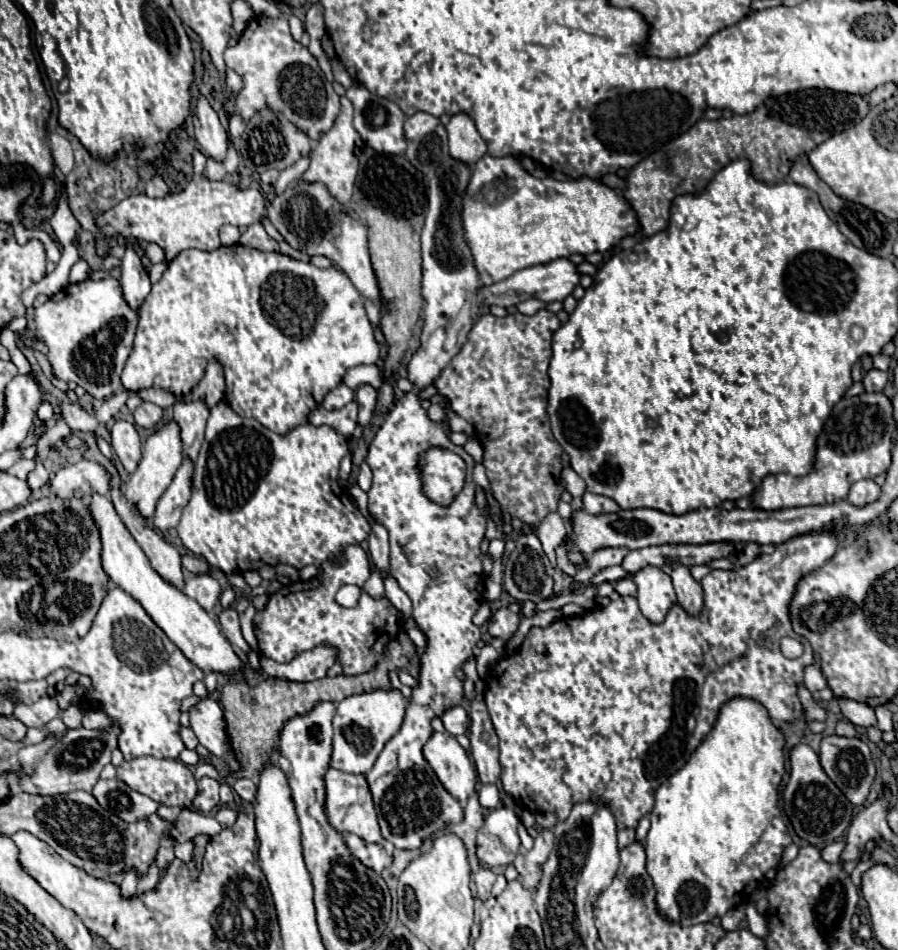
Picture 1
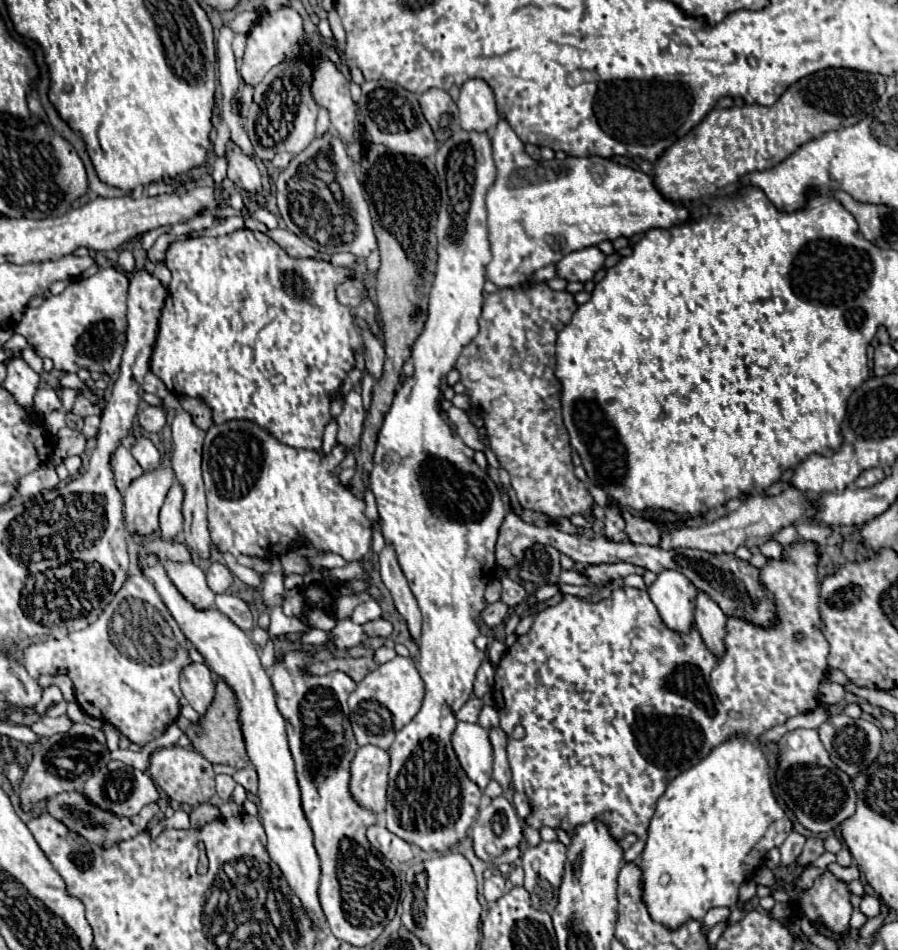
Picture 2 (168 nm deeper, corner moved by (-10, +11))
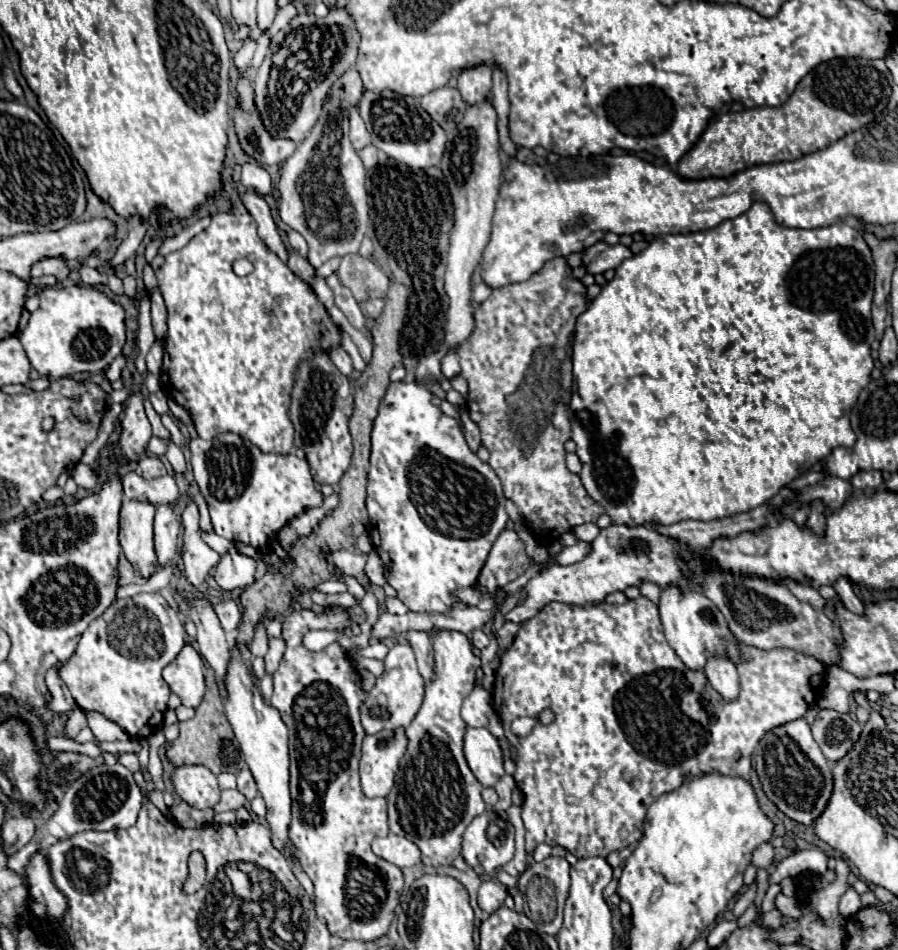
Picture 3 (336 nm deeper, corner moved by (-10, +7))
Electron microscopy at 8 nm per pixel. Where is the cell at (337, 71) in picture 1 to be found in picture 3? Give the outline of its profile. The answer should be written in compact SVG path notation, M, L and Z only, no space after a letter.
M349 68L331 88L321 116L295 154L281 168L279 214L285 224L297 230L309 244L309 262L319 268L333 256L355 254L369 226L365 192L367 172L349 140L349 108L355 108L363 94L363 82L355 68Z

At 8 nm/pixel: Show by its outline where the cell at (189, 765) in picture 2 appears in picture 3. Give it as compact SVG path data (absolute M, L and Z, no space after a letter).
M179 766L173 770L173 784L177 794L193 808L207 810L219 802L217 776L205 766Z

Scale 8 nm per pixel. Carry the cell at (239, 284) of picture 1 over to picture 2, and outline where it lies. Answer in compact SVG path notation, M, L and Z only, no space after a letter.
M247 228L227 236L219 236L219 238L201 236L201 238L185 238L185 240L173 242L167 250L165 264L171 270L171 282L169 282L169 296L165 298L165 306L159 318L155 348L151 352L151 364L149 364L151 372L165 382L171 394L175 396L187 394L187 396L203 398L213 410L215 424L223 424L225 420L253 420L259 426L267 428L271 434L279 436L279 440L283 440L285 444L291 444L295 448L321 448L323 428L331 420L331 414L329 414L331 396L339 390L343 378L355 368L355 352L365 350L363 328L357 324L357 318L365 320L367 328L375 336L381 334L381 328L375 318L375 304L371 302L371 298L363 298L359 306L345 306L335 296L339 284L343 284L349 278L355 278L355 270L333 266L331 262L317 260L317 258L293 258L267 234L253 232Z

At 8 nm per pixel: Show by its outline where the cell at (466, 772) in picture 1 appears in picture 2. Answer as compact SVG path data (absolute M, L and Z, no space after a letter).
M457 722L457 728L451 736L451 744L469 780L473 780L481 790L485 790L491 780L489 772L493 762L489 732L479 724Z

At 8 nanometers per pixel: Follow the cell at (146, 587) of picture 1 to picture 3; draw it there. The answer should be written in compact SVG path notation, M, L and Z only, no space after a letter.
M231 660L227 676L225 676L229 698L225 700L225 712L233 732L241 744L241 752L247 760L247 766L259 786L261 796L267 802L267 824L273 834L273 844L285 854L291 856L293 848L287 848L287 828L291 820L291 796L289 796L289 750L287 750L287 726L283 724L279 712L271 708L259 688L255 686L253 676L249 674L249 662Z

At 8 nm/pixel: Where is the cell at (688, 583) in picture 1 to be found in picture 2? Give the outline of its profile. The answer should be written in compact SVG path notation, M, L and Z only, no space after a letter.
M697 594L695 600L695 626L701 632L703 642L715 652L715 656L723 656L723 638L725 638L725 622L727 616L719 608L719 604L707 594Z

